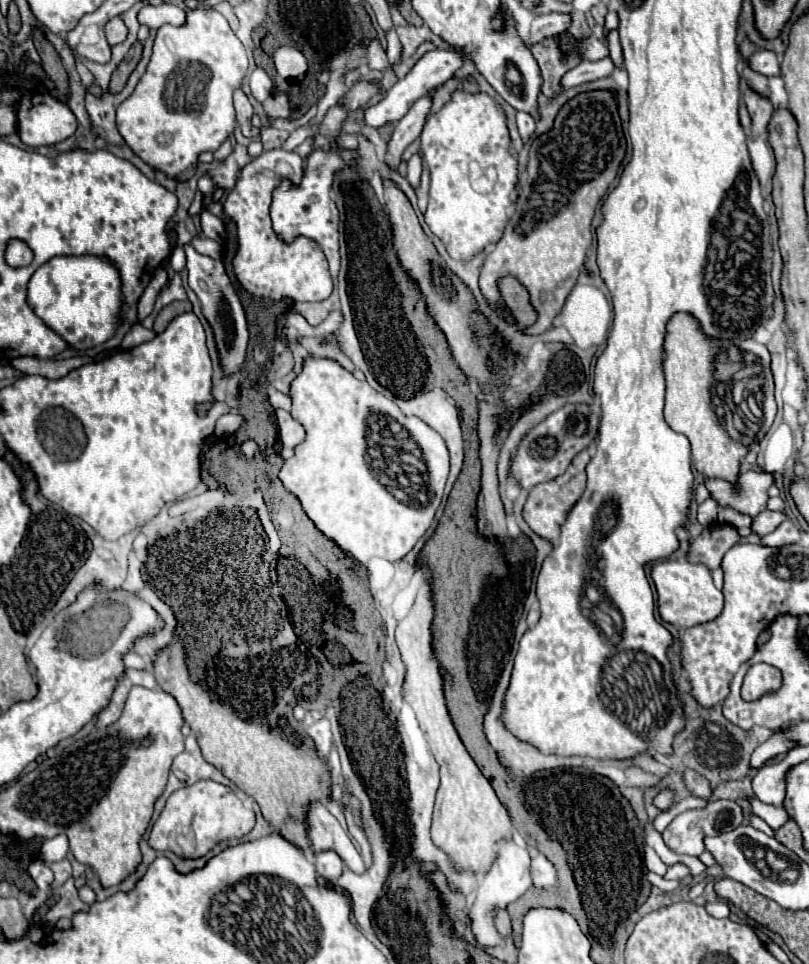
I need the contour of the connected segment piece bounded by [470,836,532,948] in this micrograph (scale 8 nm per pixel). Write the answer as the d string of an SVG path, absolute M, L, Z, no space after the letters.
M502 838L496 844L496 858L490 866L490 870L484 876L484 882L478 890L478 896L470 908L470 916L472 916L472 928L474 934L478 938L478 944L488 948L488 946L496 946L502 942L502 936L498 934L498 930L494 928L494 910L496 908L506 908L510 902L514 902L516 898L520 898L528 888L532 886L532 878L530 878L530 852L528 852L528 844L520 842L518 838Z

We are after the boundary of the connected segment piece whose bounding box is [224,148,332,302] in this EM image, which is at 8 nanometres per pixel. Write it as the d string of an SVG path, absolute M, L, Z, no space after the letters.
M280 148L262 152L256 160L252 160L248 166L242 168L240 180L236 182L234 190L224 200L224 214L230 220L234 220L238 226L238 252L234 258L234 272L238 276L238 282L246 288L246 292L254 296L272 298L272 300L292 298L294 302L322 302L332 292L332 276L330 276L324 254L320 254L320 246L316 246L312 238L296 238L296 242L280 242L280 238L276 238L276 232L272 230L272 218L268 214L272 204L272 190L284 178L288 178L290 182L300 182L302 170L304 166L300 166L300 156L294 152L286 152Z

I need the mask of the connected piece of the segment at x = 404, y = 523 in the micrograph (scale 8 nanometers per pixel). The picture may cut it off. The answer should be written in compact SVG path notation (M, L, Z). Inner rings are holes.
M308 358L308 360L306 360L306 364L304 364L304 370L302 370L302 372L300 372L300 374L298 374L298 378L296 378L296 380L294 380L294 382L292 382L292 386L290 386L290 396L292 396L292 410L290 410L290 412L292 412L292 416L294 416L294 418L296 418L296 420L298 420L298 422L300 422L300 424L302 424L302 426L304 426L304 428L306 428L306 440L304 440L304 442L302 442L302 444L300 444L300 446L296 446L296 454L294 454L294 456L292 456L292 458L288 458L288 460L284 460L284 466L282 466L282 470L280 470L280 480L282 480L282 482L284 482L284 486L286 486L286 488L288 488L288 490L290 490L290 492L292 492L292 494L296 494L296 496L298 496L298 498L300 498L300 502L302 502L302 508L304 508L304 510L306 510L306 514L308 514L308 516L310 516L310 520L312 520L312 522L314 522L314 524L316 524L316 528L318 528L318 530L322 530L322 532L324 532L324 534L326 534L326 536L328 536L328 538L332 538L332 540L334 540L334 542L336 542L336 544L338 544L338 546L340 546L340 548L342 548L342 550L344 550L344 552L348 552L348 554L350 554L350 556L352 556L352 558L356 558L356 560L358 560L358 562L362 562L362 564L368 564L368 562L370 562L370 560L374 560L374 558L386 558L386 560L400 560L400 558L404 558L404 556L406 556L406 554L408 554L408 552L410 552L410 550L412 550L412 548L414 548L414 544L416 544L416 542L418 542L418 540L420 540L420 538L422 538L422 536L424 536L424 534L426 534L426 530L428 530L428 528L430 528L430 524L432 524L432 522L434 522L434 514L436 514L436 510L438 510L438 506L440 506L440 502L442 502L442 494L444 494L444 484L446 484L446 478L448 478L448 475L449 475L449 470L450 470L450 456L449 456L449 452L448 452L448 448L446 448L446 444L444 444L444 440L442 440L442 436L440 436L440 434L438 434L438 432L434 432L434 430L432 430L432 428L430 428L430 426L426 426L426 424L424 424L424 422L422 422L422 420L418 420L418 418L414 418L414 424L412 424L412 420L408 420L408 430L410 430L410 434L412 434L412 438L416 438L416 442L414 442L414 440L412 440L412 438L410 438L410 434L408 434L408 430L406 430L406 428L404 428L404 426L402 426L402 424L400 424L400 418L404 418L404 416L402 416L402 412L400 412L400 410L398 410L398 408L396 408L396 404L394 404L394 402L390 402L390 400L388 400L388 398L384 398L384 396L382 396L382 394L378 394L378 392L376 392L376 390L374 390L374 388L372 388L372 386L370 386L370 384L368 384L368 382L360 382L360 380L356 380L356 378L354 378L354 376L352 376L352 374L350 374L350 372L348 372L348 370L344 370L344 368L342 368L342 366L338 366L338 364L336 364L336 362L332 362L332 360L320 360L320 358ZM368 414L372 414L372 422L366 422L366 418L368 418ZM364 422L366 422L366 424L368 424L368 434L366 434L366 440L368 440L368 442L364 442Z

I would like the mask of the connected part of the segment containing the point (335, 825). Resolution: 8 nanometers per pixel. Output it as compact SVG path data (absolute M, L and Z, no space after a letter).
M312 802L312 806L308 806L306 828L308 828L308 840L316 852L332 848L354 872L360 874L366 870L360 852L354 848L340 822L328 812L328 808L322 802Z

